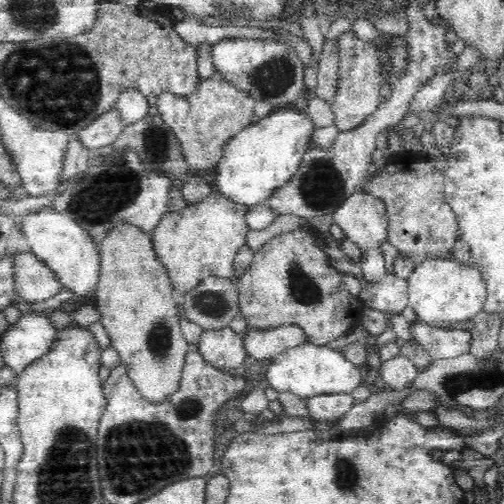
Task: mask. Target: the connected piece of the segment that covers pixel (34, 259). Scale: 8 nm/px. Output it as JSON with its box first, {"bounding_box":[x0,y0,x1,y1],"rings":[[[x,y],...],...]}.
{"bounding_box":[14,250,64,302],"rings":[[[31,250],[19,253],[14,266],[15,292],[27,302],[46,300],[64,289],[56,271]]]}

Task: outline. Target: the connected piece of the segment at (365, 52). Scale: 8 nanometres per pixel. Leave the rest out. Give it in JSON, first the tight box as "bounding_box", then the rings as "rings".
{"bounding_box":[332,32,381,132],"rings":[[[346,32],[340,37],[340,49],[342,49],[342,63],[339,73],[338,90],[333,98],[332,110],[335,114],[335,125],[342,132],[348,132],[364,122],[380,104],[381,75],[378,71],[378,61],[372,53],[373,48],[365,46],[363,42],[356,40],[351,32]]]}

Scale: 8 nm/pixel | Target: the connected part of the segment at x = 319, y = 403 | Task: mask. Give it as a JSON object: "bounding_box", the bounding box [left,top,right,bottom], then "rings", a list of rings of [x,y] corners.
{"bounding_box":[304,395,354,421],"rings":[[[319,395],[304,399],[306,413],[316,421],[338,421],[354,403],[351,395]]]}

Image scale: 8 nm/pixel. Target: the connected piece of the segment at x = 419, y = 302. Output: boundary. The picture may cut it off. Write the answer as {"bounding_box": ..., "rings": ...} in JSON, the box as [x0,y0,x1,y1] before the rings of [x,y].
{"bounding_box":[407,257,487,328],"rings":[[[428,257],[415,263],[407,278],[407,293],[409,306],[415,310],[419,322],[450,328],[469,322],[471,316],[484,307],[487,284],[482,265],[472,258]]]}

